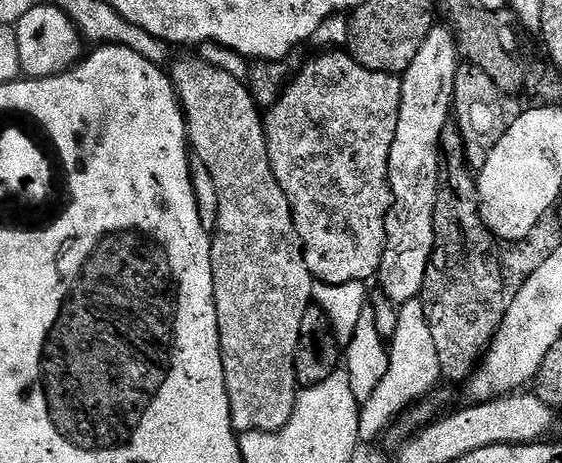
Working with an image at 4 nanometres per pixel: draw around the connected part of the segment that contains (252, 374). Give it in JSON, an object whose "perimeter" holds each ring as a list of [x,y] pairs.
{"perimeter":[[[198,56],[172,61],[169,73],[183,107],[183,116],[187,119],[190,149],[197,161],[209,168],[209,176],[213,176],[213,185],[217,188],[217,224],[211,234],[211,263],[221,364],[225,370],[231,423],[239,434],[272,434],[285,428],[289,416],[293,416],[297,393],[297,336],[301,336],[301,319],[313,304],[313,279],[305,264],[291,205],[285,192],[281,192],[281,184],[277,184],[277,176],[271,167],[262,125],[243,126],[242,98],[248,97],[247,83],[231,78],[229,72],[221,72],[221,68],[213,68],[213,64],[205,64],[205,60]]]}

